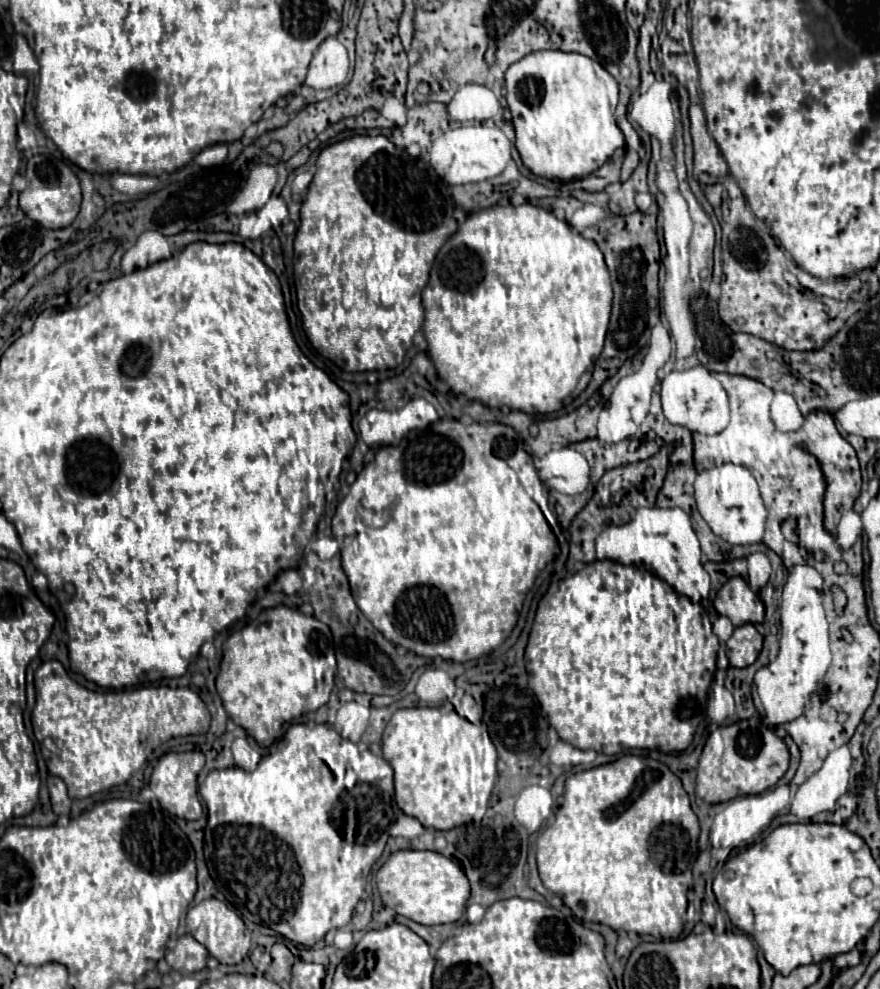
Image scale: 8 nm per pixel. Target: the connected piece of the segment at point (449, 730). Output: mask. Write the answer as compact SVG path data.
M450 702L444 703L440 707L414 707L406 710L398 710L382 738L382 752L384 758L390 762L394 768L394 786L396 786L396 804L398 808L420 820L424 828L434 828L434 830L450 830L460 824L468 824L472 820L480 820L486 812L490 802L490 794L498 776L496 762L498 754L496 748L488 736L485 724L472 724L466 718L458 716Z

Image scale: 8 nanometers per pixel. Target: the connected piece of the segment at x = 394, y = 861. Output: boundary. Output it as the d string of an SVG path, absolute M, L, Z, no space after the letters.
M429 850L394 852L378 870L376 886L384 906L424 926L456 922L464 914L470 897L469 880L458 860Z

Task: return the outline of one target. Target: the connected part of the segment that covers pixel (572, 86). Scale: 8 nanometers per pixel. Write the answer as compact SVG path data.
M538 50L526 54L514 62L506 74L506 102L516 128L516 150L524 166L546 180L582 180L594 170L602 168L616 148L624 148L624 134L620 132L614 118L618 104L618 82L616 78L596 60L562 50Z

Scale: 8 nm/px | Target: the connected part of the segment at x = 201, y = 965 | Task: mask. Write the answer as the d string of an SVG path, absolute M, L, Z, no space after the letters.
M190 934L178 938L174 950L166 952L166 962L174 968L174 970L186 970L186 972L198 972L206 968L206 960L208 960L208 950L196 942Z

